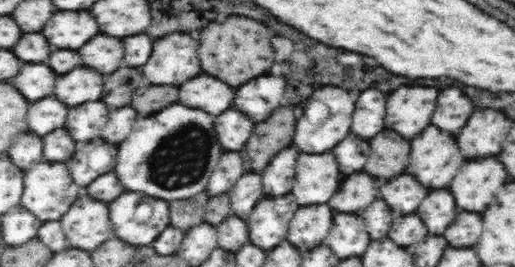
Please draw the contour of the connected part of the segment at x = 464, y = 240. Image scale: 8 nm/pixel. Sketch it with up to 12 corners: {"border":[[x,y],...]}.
{"border":[[462,212],[446,228],[450,246],[474,246],[482,234],[482,218]]}

